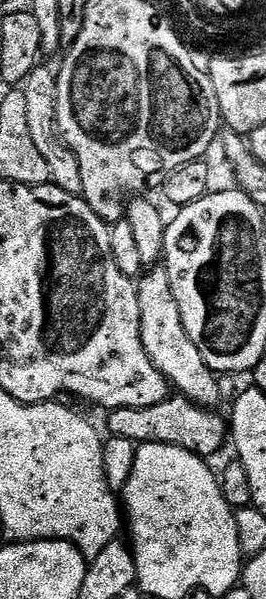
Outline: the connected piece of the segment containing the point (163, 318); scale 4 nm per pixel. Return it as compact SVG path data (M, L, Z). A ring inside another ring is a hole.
M158 264L147 269L137 279L138 287L138 331L142 337L142 347L150 358L155 370L174 386L179 395L189 402L207 408L217 407L222 398L222 390L218 387L219 375L204 364L204 356L200 356L200 348L192 344L188 332L184 332L184 324L180 320L180 308L176 308L176 296L172 296L172 284L168 280L165 265Z

